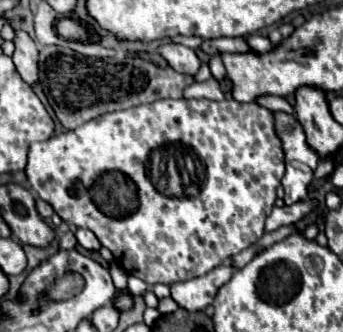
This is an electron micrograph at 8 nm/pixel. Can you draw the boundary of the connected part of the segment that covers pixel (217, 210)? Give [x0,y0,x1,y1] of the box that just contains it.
[24,99,284,285]

